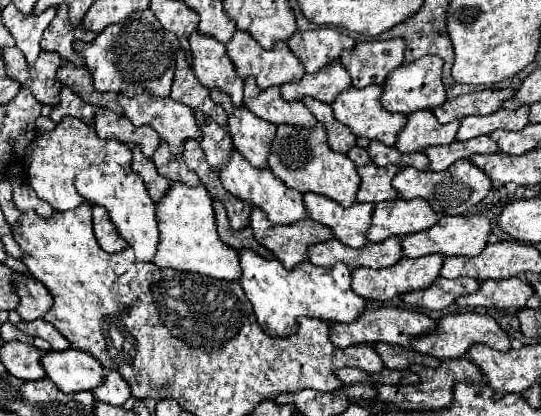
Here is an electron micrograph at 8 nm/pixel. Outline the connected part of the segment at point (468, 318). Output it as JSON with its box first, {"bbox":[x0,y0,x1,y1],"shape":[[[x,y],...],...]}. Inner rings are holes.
{"bbox":[411,312,511,360],"shape":[[[463,312],[463,314],[445,316],[439,322],[435,332],[431,332],[427,336],[421,336],[421,338],[413,338],[411,348],[421,352],[421,354],[439,358],[439,360],[449,360],[449,358],[465,356],[473,344],[485,344],[485,346],[491,346],[491,348],[501,350],[501,352],[507,352],[511,348],[511,342],[507,338],[507,334],[499,328],[499,324],[491,316],[475,314],[475,312]]]}

